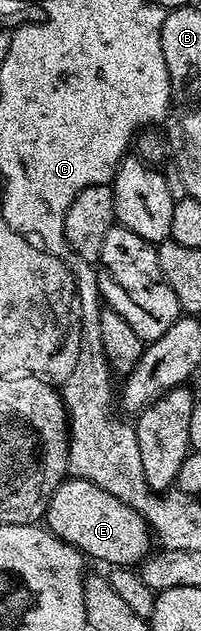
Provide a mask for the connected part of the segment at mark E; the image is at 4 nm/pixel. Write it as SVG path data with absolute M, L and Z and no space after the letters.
M70 476L62 481L45 505L44 524L49 532L54 533L60 541L66 541L68 545L74 545L86 558L94 557L97 561L106 561L109 567L133 567L145 560L151 552L151 530L149 524L139 516L134 509L127 507L123 499L115 499L111 491L103 491L95 483L85 481L81 477Z

